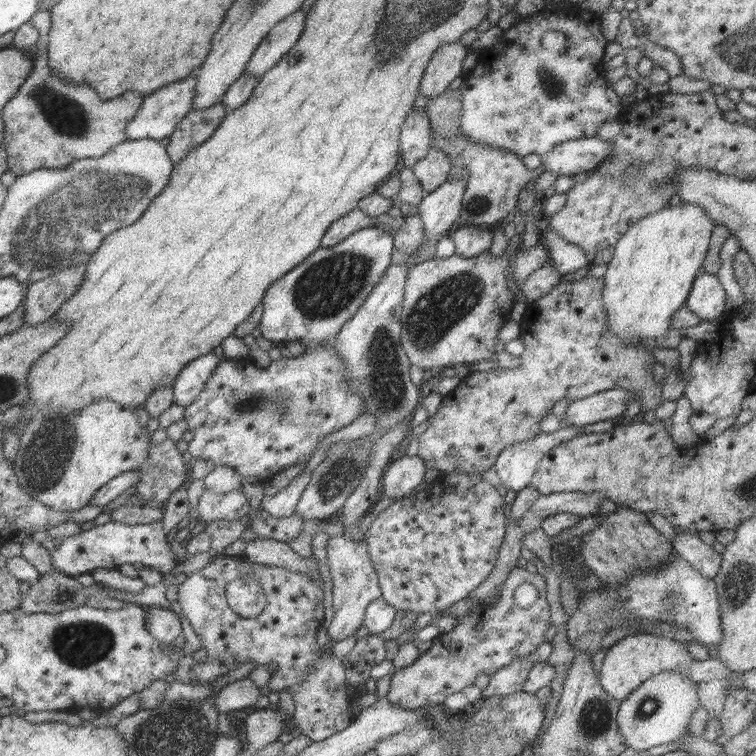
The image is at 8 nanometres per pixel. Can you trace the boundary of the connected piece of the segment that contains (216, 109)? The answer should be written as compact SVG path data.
M219 102L204 109L191 109L168 136L166 153L173 165L203 141L207 140L226 115Z

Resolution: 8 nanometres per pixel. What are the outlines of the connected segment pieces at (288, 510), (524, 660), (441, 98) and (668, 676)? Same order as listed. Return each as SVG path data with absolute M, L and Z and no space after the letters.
M308 474L297 475L289 484L273 496L263 495L260 506L265 512L276 518L291 516L296 509L299 497L308 481Z
M533 652L515 659L511 664L501 667L489 677L488 685L480 692L481 700L489 696L505 696L520 692L526 681Z
M458 89L446 90L427 99L424 112L429 117L431 145L447 155L451 166L462 166L466 171L460 215L455 226L475 225L491 228L515 208L518 192L534 180L533 169L527 169L521 158L510 150L468 141L460 129L462 96Z
M661 671L641 682L618 703L616 721L625 744L635 752L680 740L688 732L690 716L699 706L697 683L673 671Z

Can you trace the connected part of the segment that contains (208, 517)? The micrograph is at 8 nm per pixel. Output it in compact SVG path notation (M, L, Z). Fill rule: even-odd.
M205 488L196 508L199 520L207 523L219 519L246 518L249 509L250 506L240 488L227 492L227 494L217 494Z

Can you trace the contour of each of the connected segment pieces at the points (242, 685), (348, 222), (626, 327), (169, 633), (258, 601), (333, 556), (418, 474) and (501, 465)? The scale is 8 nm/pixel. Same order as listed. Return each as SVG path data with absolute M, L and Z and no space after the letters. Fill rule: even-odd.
M242 677L221 687L216 693L216 707L219 713L231 714L233 711L253 706L259 698L259 687L249 677Z
M355 208L344 214L341 218L334 220L325 230L325 234L319 241L319 247L335 246L356 230L361 230L373 226L372 217L361 210Z
M679 203L642 216L619 237L612 257L606 262L608 266L606 274L602 277L604 284L601 290L601 302L611 334L615 334L617 338L635 338L640 341L644 338L661 340L665 337L671 330L668 328L668 323L673 312L684 306L696 276L701 273L703 258L714 225L707 211L701 206Z
M149 607L145 611L145 629L155 640L165 645L181 641L180 620L169 607Z
M241 573L225 585L224 597L227 606L243 618L257 616L266 605L266 594L259 581L247 573Z
M333 529L325 542L327 566L332 582L332 609L334 611L326 627L328 640L338 641L349 638L359 628L364 619L366 606L374 598L381 596L376 572L369 561L369 553L363 540L353 542L344 538L338 530Z
M403 455L390 462L380 480L379 497L396 498L408 495L423 479L423 460L417 455Z
M567 426L551 433L540 432L529 440L505 446L492 464L501 484L514 492L529 485L540 458L561 442L577 435L580 428Z

